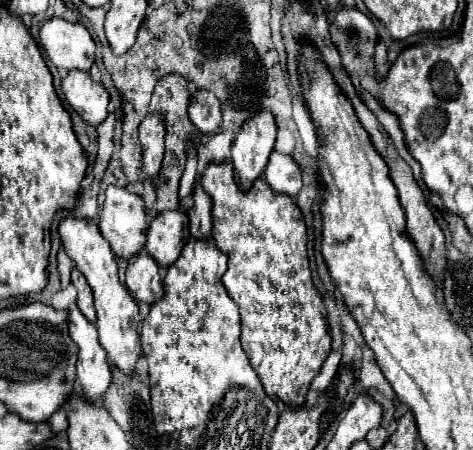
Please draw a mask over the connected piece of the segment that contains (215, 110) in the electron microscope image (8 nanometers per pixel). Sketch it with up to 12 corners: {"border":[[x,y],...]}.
{"border":[[205,89],[189,99],[189,119],[201,133],[221,129],[221,103]]}

